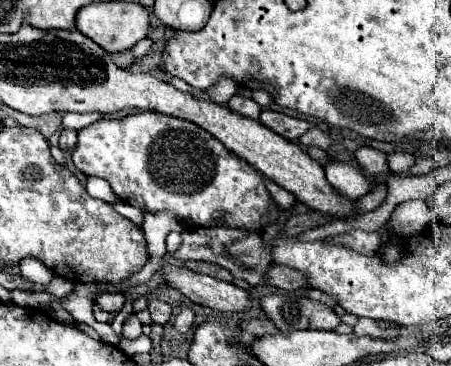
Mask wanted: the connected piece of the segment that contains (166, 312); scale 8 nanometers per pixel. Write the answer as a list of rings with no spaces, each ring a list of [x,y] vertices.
[[[160,299],[148,301],[148,311],[150,311],[154,323],[160,323],[160,325],[166,325],[170,321],[170,315],[172,315],[172,307]]]

